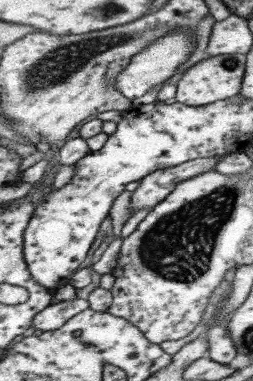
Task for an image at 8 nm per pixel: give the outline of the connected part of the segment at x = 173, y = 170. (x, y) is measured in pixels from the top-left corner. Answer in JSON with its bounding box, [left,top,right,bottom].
[129,157,218,213]

